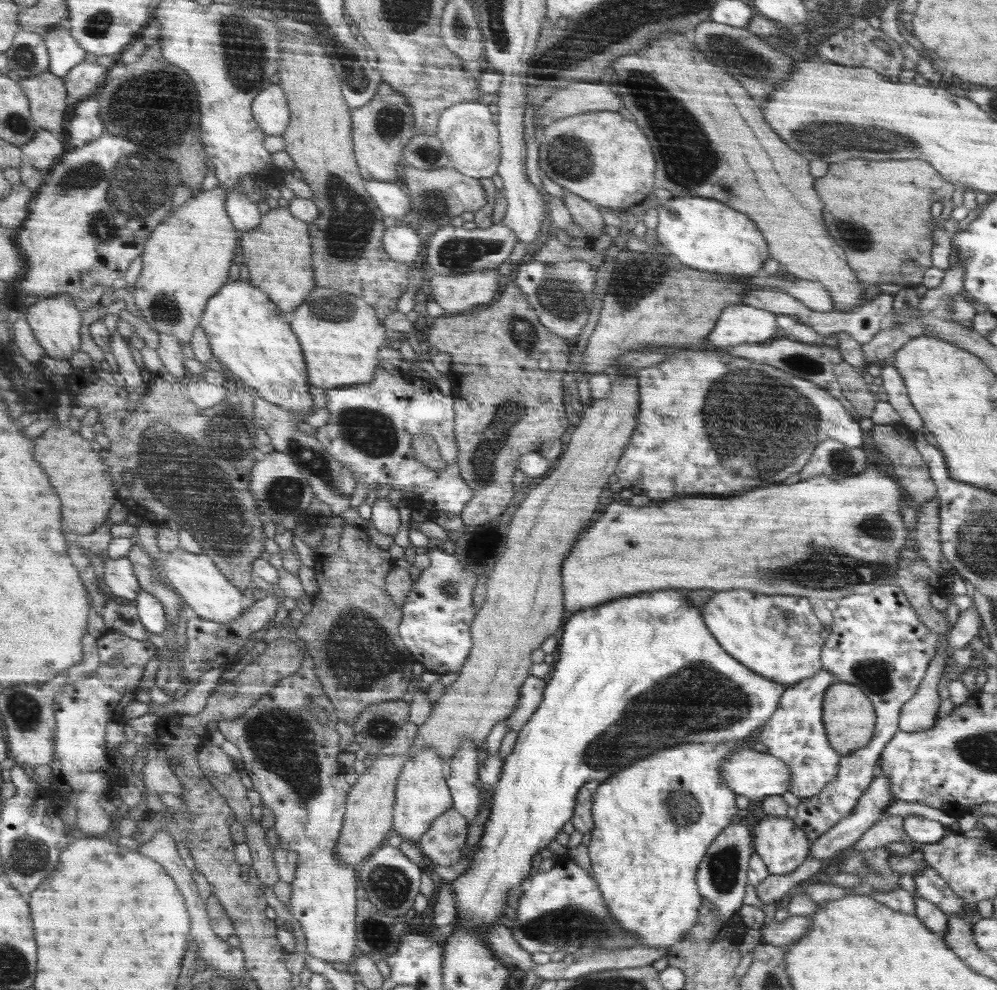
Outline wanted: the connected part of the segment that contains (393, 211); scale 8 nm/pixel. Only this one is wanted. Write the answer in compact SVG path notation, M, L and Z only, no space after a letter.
M368 180L368 193L374 202L378 203L384 216L400 218L410 212L410 200L407 192L403 191L396 183L380 182L380 180Z

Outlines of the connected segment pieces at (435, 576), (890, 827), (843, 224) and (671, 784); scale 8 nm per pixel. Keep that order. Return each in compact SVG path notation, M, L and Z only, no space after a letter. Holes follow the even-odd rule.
M428 549L428 555L430 565L420 573L404 599L401 608L404 618L400 621L399 634L412 658L426 671L440 675L460 672L472 648L470 625L477 613L472 591L480 569L464 569L460 559L448 549Z
M901 817L882 818L872 825L866 833L851 847L856 850L875 849L887 846L891 842L908 842L909 836L904 832Z
M846 160L840 164L832 164L825 176L818 177L815 189L828 202L828 226L832 226L832 234L836 234L836 242L848 250L848 266L855 271L857 279L866 284L895 284L918 287L922 285L926 270L932 267L932 236L938 228L944 229L944 223L952 218L952 210L956 210L953 198L956 198L956 184L948 182L939 171L934 170L928 162L922 160L884 160L884 162L868 162L868 160ZM934 202L944 204L940 218L930 216L930 208Z
M723 743L723 744L681 744L679 746L664 749L658 753L653 753L650 757L633 762L631 766L617 773L604 783L600 783L596 793L596 810L592 810L592 814L596 814L596 830L592 830L591 840L588 847L588 854L591 860L592 872L594 872L594 880L599 886L599 892L604 894L604 902L607 903L608 912L612 914L612 918L616 920L616 924L634 934L634 940L638 941L640 946L654 946L654 948L668 948L674 946L676 942L680 942L686 937L699 920L699 910L706 903L703 895L700 894L697 883L697 874L700 862L706 856L707 850L712 842L715 841L718 833L728 828L728 825L734 822L745 820L746 812L740 810L740 806L736 806L736 792L729 790L719 778L719 765L726 756L729 756L733 750L740 748L742 744Z

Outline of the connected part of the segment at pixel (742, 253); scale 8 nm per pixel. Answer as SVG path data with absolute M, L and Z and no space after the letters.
M701 196L671 198L660 202L657 213L656 232L660 244L684 266L708 273L752 277L762 262L770 258L766 238L755 222L722 201Z

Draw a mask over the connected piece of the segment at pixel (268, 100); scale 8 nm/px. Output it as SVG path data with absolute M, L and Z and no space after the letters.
M278 82L264 89L251 105L252 114L264 134L281 135L290 122L290 107Z

